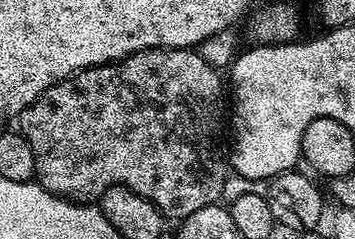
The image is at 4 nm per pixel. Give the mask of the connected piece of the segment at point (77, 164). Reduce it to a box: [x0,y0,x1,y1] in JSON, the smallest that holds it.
[18,48,230,220]

